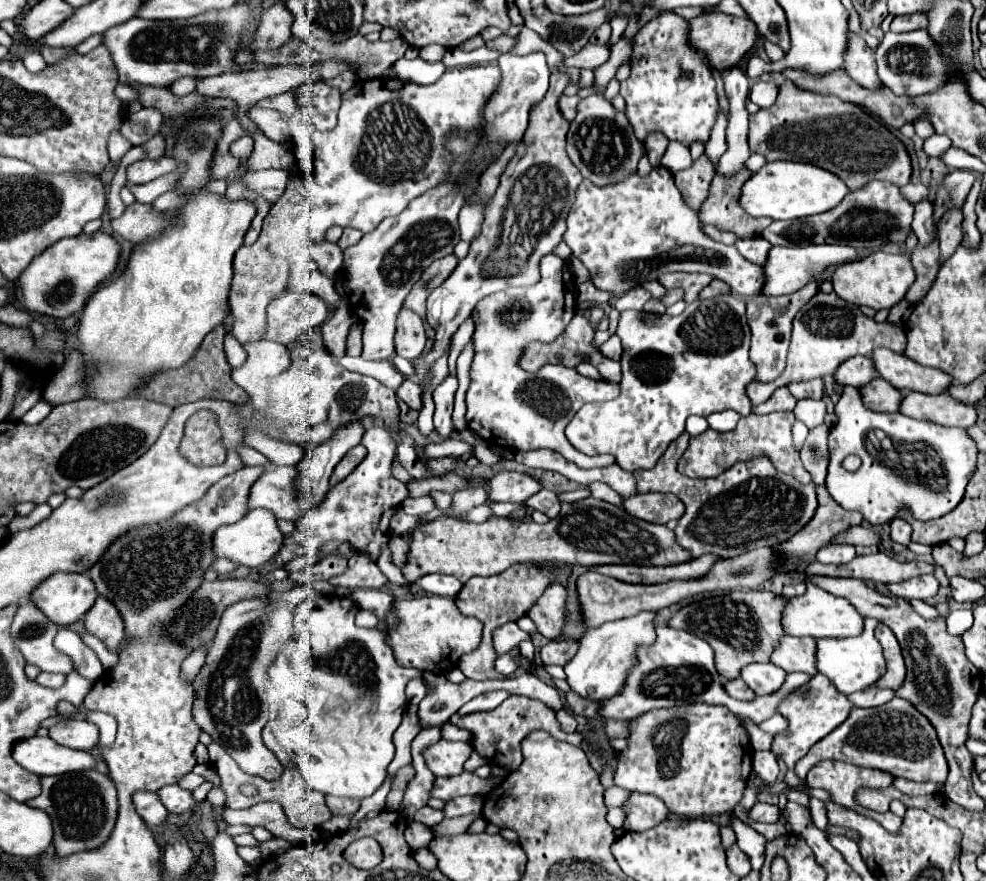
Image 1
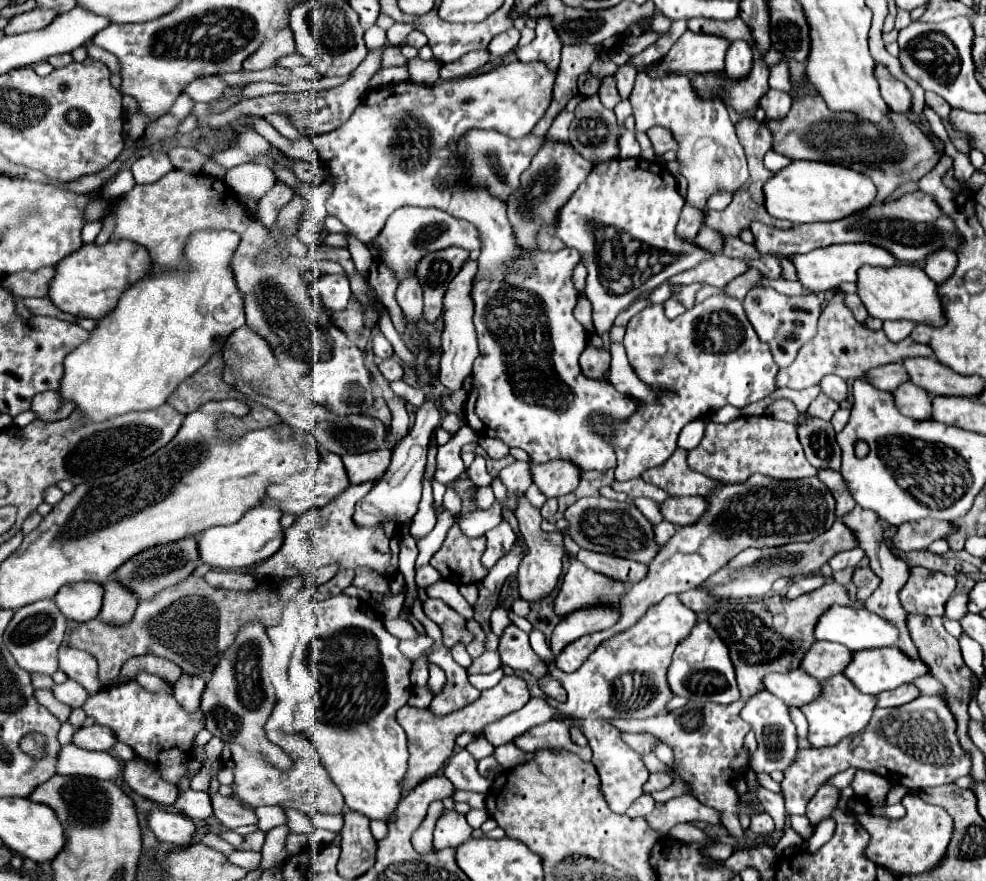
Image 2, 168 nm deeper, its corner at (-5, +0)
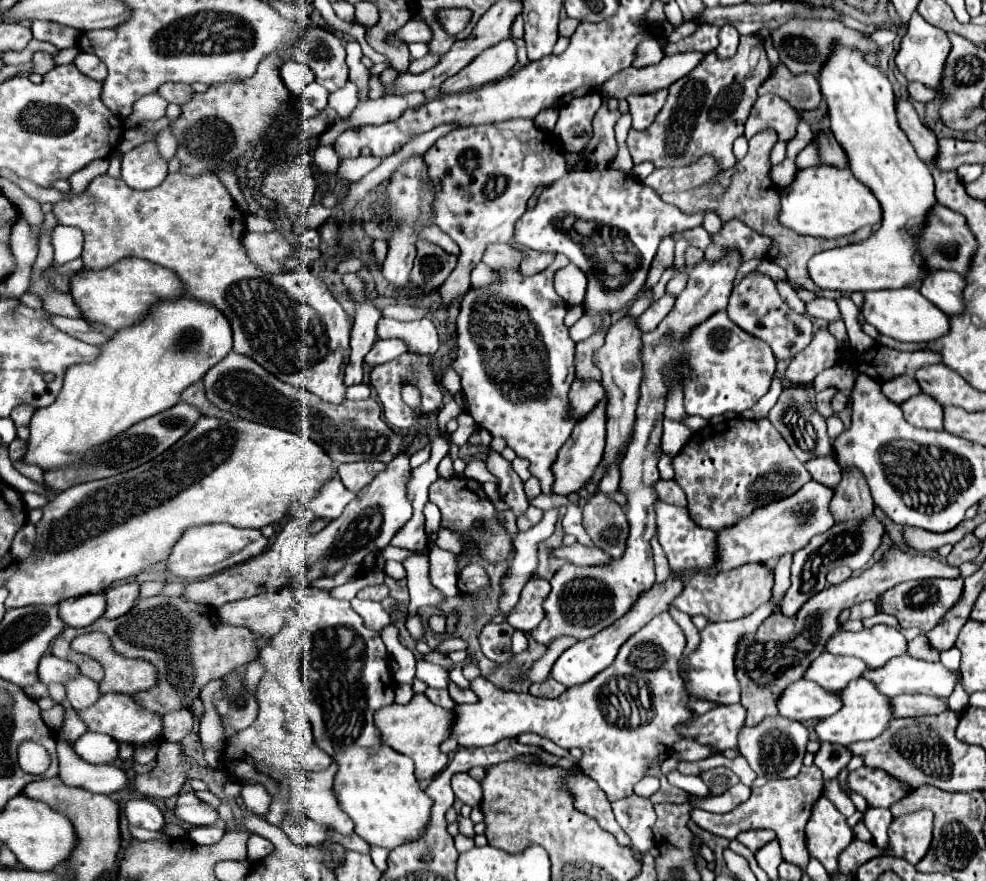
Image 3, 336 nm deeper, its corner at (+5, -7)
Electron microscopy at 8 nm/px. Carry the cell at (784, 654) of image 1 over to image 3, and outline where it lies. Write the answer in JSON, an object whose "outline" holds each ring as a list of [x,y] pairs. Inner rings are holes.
{"outline":[[[822,652],[810,664],[804,678],[820,684],[828,692],[840,692],[842,688],[846,688],[846,684],[850,680],[860,678],[866,670],[868,670],[868,666],[858,658],[834,656],[830,652]]]}

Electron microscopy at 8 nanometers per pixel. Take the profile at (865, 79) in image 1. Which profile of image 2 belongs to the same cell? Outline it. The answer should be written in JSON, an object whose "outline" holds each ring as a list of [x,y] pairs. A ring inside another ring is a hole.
{"outline":[[[876,63],[876,81],[880,85],[880,95],[894,113],[910,113],[912,95],[902,81],[898,81],[882,63]]]}

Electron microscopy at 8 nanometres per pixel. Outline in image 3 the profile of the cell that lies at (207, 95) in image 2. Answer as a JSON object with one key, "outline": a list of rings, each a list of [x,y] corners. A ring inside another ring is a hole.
{"outline":[[[162,84],[162,88],[158,88],[158,94],[164,96],[168,102],[174,102],[178,106],[186,104],[190,100],[190,96],[194,94],[194,90],[188,84]]]}

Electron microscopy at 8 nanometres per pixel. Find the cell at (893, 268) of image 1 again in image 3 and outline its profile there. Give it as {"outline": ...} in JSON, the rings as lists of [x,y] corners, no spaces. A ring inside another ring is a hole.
{"outline":[[[914,286],[898,288],[898,290],[878,290],[878,292],[866,292],[866,302],[862,306],[864,318],[884,336],[890,336],[898,342],[934,342],[942,338],[946,332],[950,332],[950,318],[930,304]]]}

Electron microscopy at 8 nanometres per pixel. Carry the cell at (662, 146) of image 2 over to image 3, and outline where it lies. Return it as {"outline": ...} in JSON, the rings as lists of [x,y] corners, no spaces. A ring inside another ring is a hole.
{"outline":[[[740,36],[738,52],[730,56],[730,60],[720,60],[716,52],[708,52],[706,60],[702,60],[702,64],[698,64],[698,68],[694,68],[690,76],[684,76],[682,80],[676,80],[670,86],[670,94],[664,108],[660,110],[654,124],[646,132],[638,132],[630,128],[626,144],[634,164],[650,160],[656,168],[682,168],[692,164],[704,154],[706,156],[714,154],[714,158],[718,160],[718,168],[722,170],[732,168],[736,164],[736,158],[732,154],[732,142],[744,134],[744,122],[750,114],[754,100],[758,98],[756,92],[768,76],[770,76],[770,62],[768,62],[766,50],[762,42],[754,36]]]}

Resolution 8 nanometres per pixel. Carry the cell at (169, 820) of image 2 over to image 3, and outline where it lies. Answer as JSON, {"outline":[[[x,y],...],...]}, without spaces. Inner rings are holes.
{"outline":[[[148,798],[128,800],[124,806],[124,814],[130,824],[142,826],[146,830],[162,830],[162,826],[164,826],[162,810]]]}

